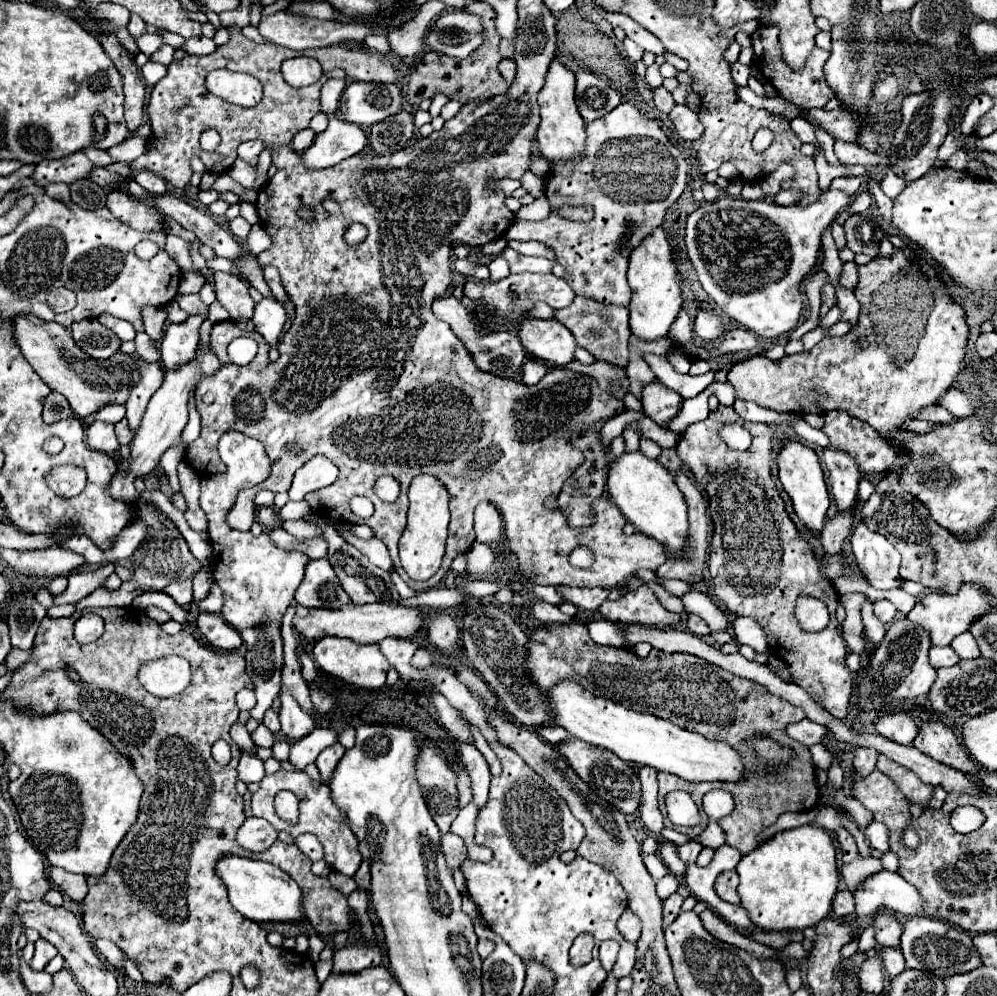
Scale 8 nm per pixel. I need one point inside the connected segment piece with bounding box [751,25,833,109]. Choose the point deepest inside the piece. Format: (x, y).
(806, 87)

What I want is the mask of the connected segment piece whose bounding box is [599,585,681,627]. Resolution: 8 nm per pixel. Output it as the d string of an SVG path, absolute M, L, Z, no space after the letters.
M641 585L635 591L627 591L623 597L617 601L605 601L599 607L599 613L617 625L677 625L681 619L677 619L677 613L669 613L655 593L647 587Z

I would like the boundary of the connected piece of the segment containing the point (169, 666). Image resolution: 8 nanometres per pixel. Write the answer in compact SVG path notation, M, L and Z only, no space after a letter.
M163 657L143 663L137 677L151 695L173 697L189 685L191 669L183 657Z

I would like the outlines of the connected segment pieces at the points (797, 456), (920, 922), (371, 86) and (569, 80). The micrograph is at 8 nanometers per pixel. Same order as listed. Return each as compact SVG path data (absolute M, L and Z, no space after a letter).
M785 441L777 455L777 465L779 465L779 481L783 489L789 493L795 513L807 525L807 529L811 529L815 535L821 533L825 513L829 507L829 493L823 481L823 471L821 471L817 453L799 441Z
M911 917L903 925L901 933L901 951L905 955L907 967L909 969L919 969L919 971L929 971L935 973L937 977L949 977L957 973L967 973L979 967L979 953L967 935L967 931L957 929L955 925L949 925L945 921L937 921L931 917Z
M353 81L345 87L339 101L340 119L359 126L395 115L401 109L403 95L395 83L363 83Z
M553 59L545 77L545 85L539 91L539 107L541 107L541 125L537 129L537 141L541 155L547 161L571 161L577 153L585 149L585 121L579 117L575 105L575 73L569 71L559 59Z

